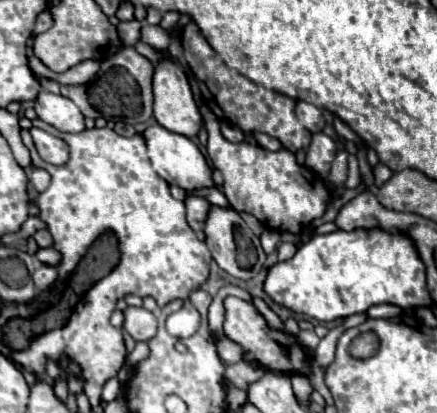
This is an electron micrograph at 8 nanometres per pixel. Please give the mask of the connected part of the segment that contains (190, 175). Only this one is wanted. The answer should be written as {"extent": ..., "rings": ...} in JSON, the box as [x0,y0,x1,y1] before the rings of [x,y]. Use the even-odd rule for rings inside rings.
{"extent":[144,125,214,191],"rings":[[[160,125],[148,127],[144,131],[144,139],[148,145],[148,157],[156,169],[156,173],[166,179],[168,185],[178,185],[184,191],[196,191],[196,189],[204,189],[204,187],[214,187],[212,181],[212,169],[208,167],[204,155],[200,153],[200,149],[184,135],[172,133]]]}

